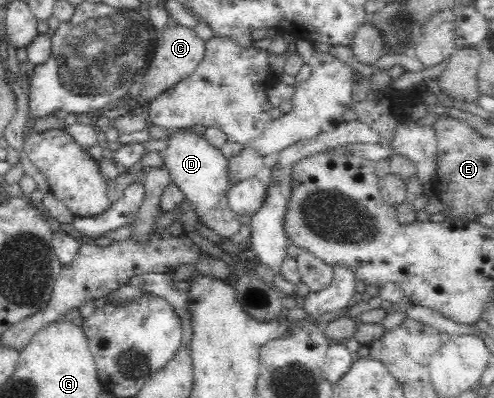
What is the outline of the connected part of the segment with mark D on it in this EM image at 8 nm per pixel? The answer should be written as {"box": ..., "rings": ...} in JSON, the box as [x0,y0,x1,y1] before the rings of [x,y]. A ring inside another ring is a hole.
{"box":[162,131,240,238],"rings":[[[176,131],[168,140],[167,148],[162,152],[163,163],[170,170],[171,183],[176,185],[192,207],[197,221],[211,229],[216,235],[231,238],[240,229],[240,219],[228,206],[227,190],[230,178],[226,157],[217,147],[212,147],[202,135]]]}

